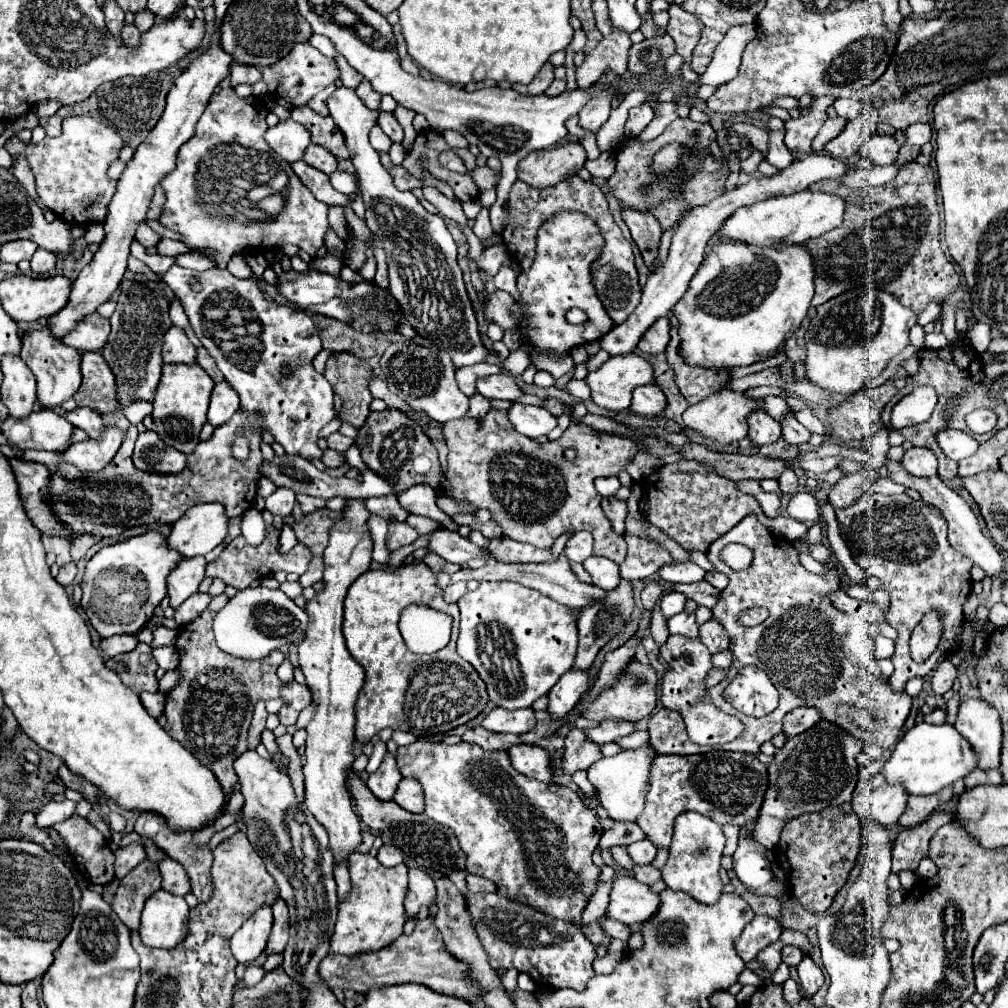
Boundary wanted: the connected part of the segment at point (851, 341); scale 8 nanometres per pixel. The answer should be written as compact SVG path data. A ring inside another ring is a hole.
M853 288L851 292L843 292L843 296L835 296L835 300L829 300L827 304L817 308L817 314L811 318L809 330L805 332L807 380L831 392L855 394L869 380L877 378L893 356L897 356L909 346L909 330L915 324L915 320L917 316L911 312L911 308L903 306L889 292L879 292L873 288Z

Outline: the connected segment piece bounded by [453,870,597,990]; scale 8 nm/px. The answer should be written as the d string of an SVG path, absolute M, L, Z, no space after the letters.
M455 870L453 884L459 886L459 892L467 896L467 912L475 922L475 934L479 936L493 970L509 970L513 966L519 972L527 972L535 982L539 982L541 976L549 988L585 990L589 978L595 976L593 960L597 954L595 946L585 940L583 932L579 932L575 924L545 916L531 908L523 908L521 904L515 904L515 900L503 898L497 892L467 892L466 875L465 870Z

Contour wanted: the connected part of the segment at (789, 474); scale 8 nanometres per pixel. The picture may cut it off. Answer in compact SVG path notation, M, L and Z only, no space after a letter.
M787 468L787 472L783 472L783 476L779 476L779 488L783 494L791 494L797 492L797 474L793 468Z

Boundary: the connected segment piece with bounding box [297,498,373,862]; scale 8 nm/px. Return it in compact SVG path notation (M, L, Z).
M363 498L347 500L341 520L335 520L329 532L329 544L323 554L325 588L317 592L305 604L309 616L307 636L299 644L299 666L305 674L305 682L311 690L313 704L317 706L313 718L307 724L305 744L305 806L325 826L329 834L329 846L335 860L347 860L351 852L361 844L361 822L353 812L347 778L353 768L353 744L355 744L355 700L365 680L365 670L353 660L341 634L343 600L349 584L371 568L373 540L367 526L371 512L365 508Z

